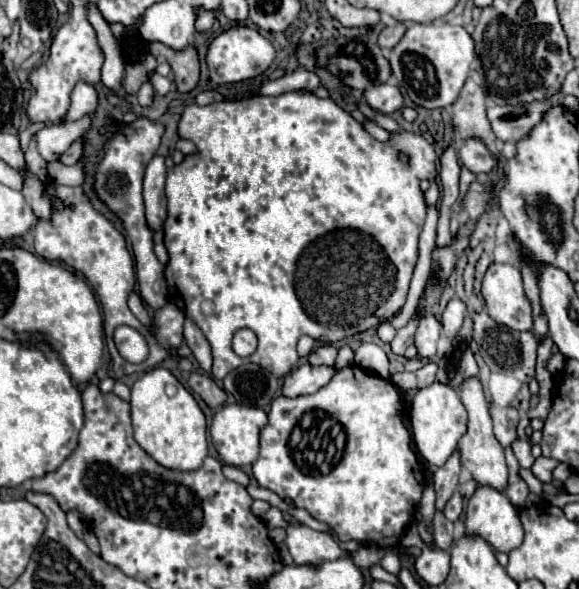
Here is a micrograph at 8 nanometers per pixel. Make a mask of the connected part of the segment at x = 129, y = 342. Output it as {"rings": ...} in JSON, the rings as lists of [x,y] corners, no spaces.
{"rings":[[[126,326],[116,328],[113,340],[120,356],[124,356],[124,360],[132,364],[140,364],[148,358],[148,344],[144,336],[134,328],[126,328]]]}

